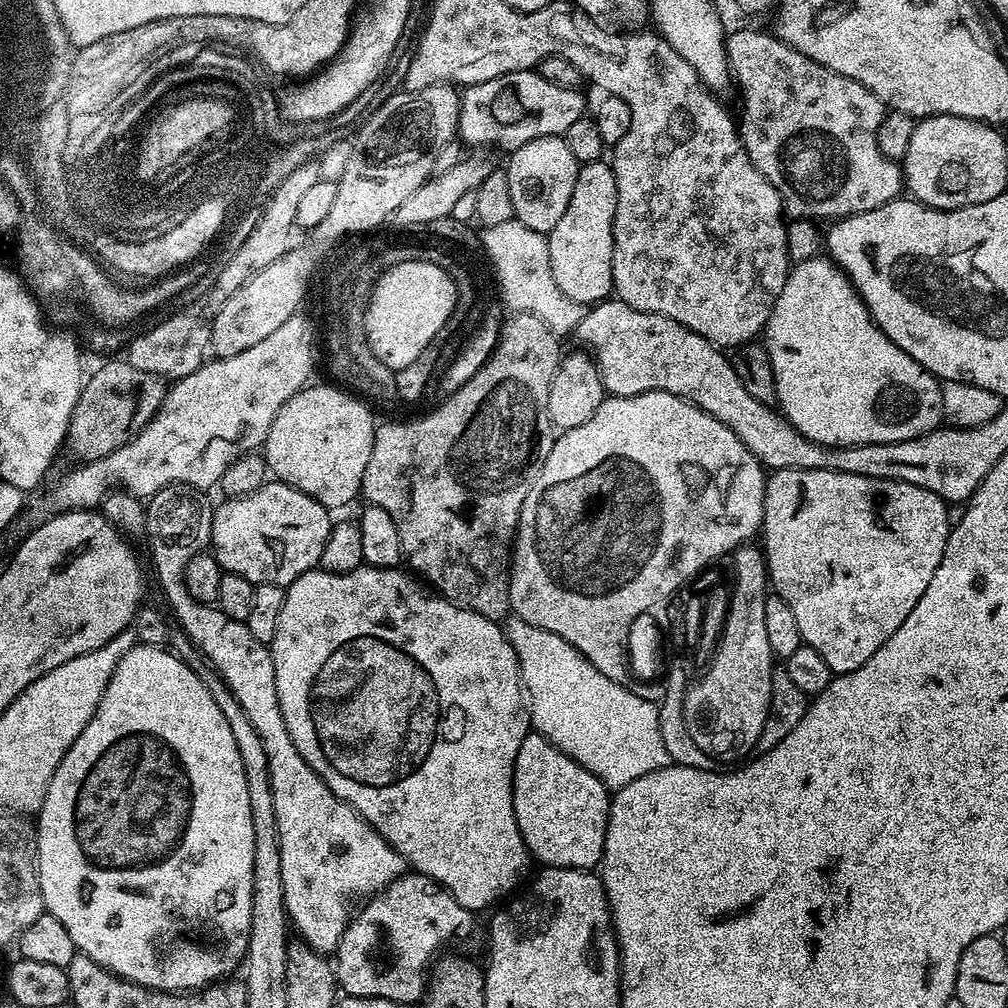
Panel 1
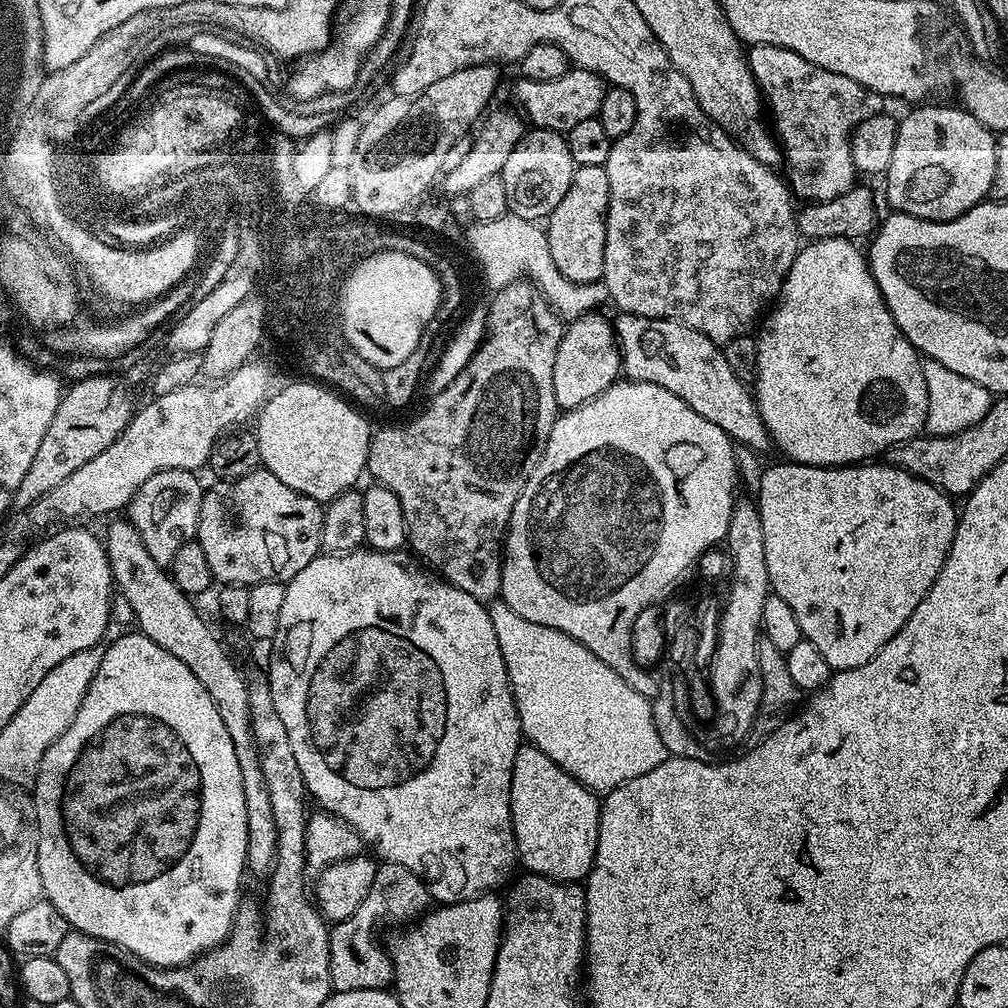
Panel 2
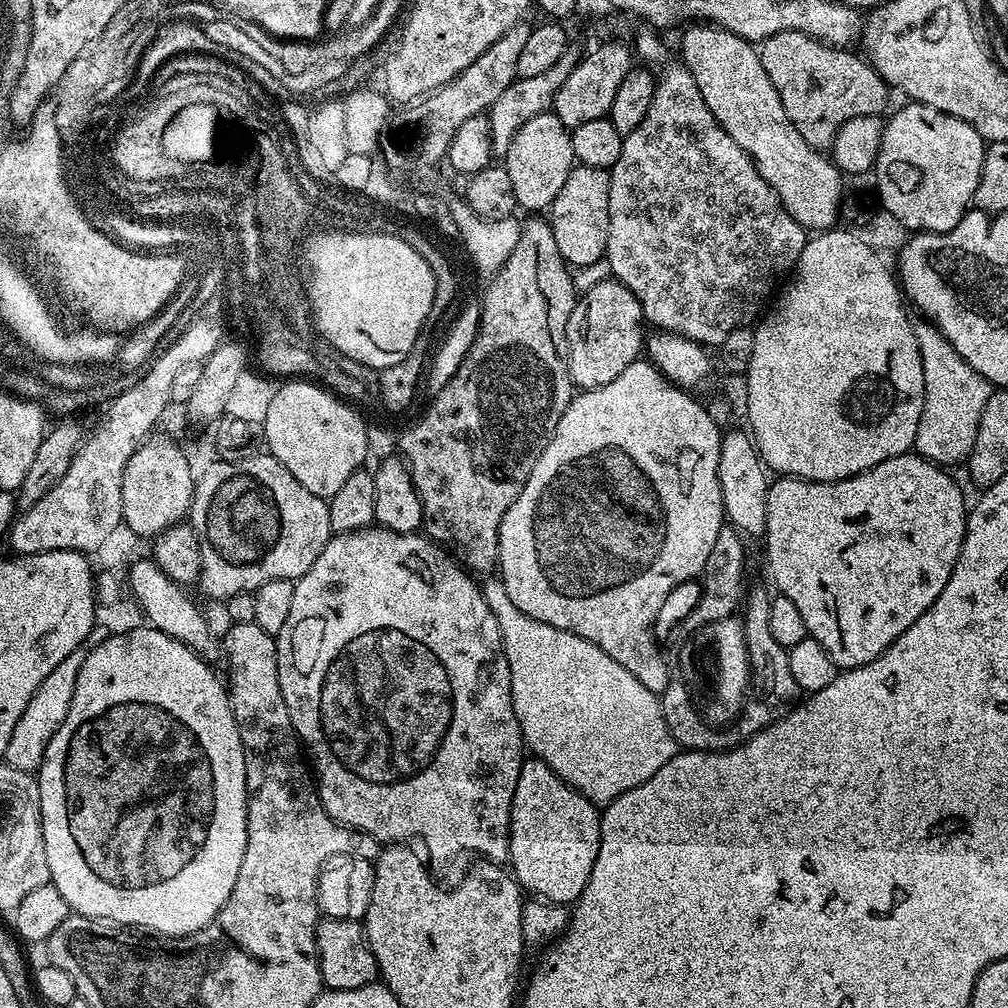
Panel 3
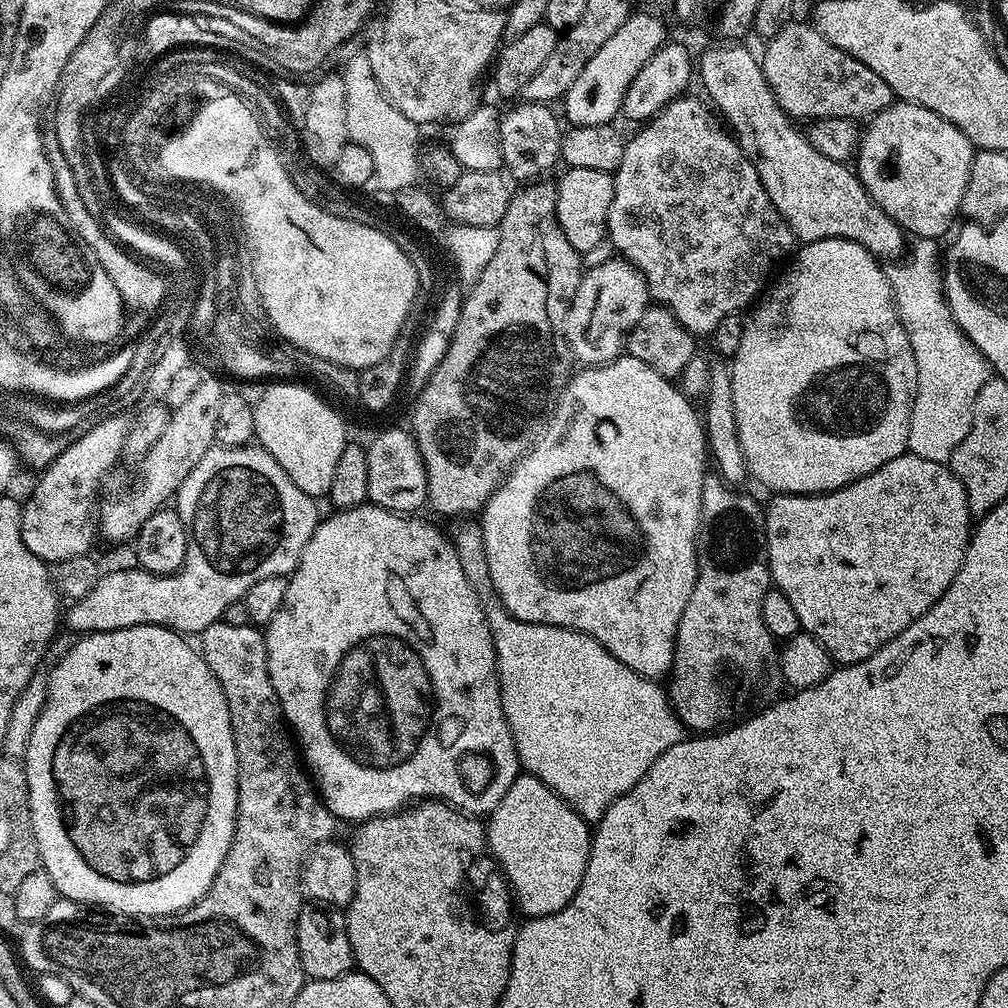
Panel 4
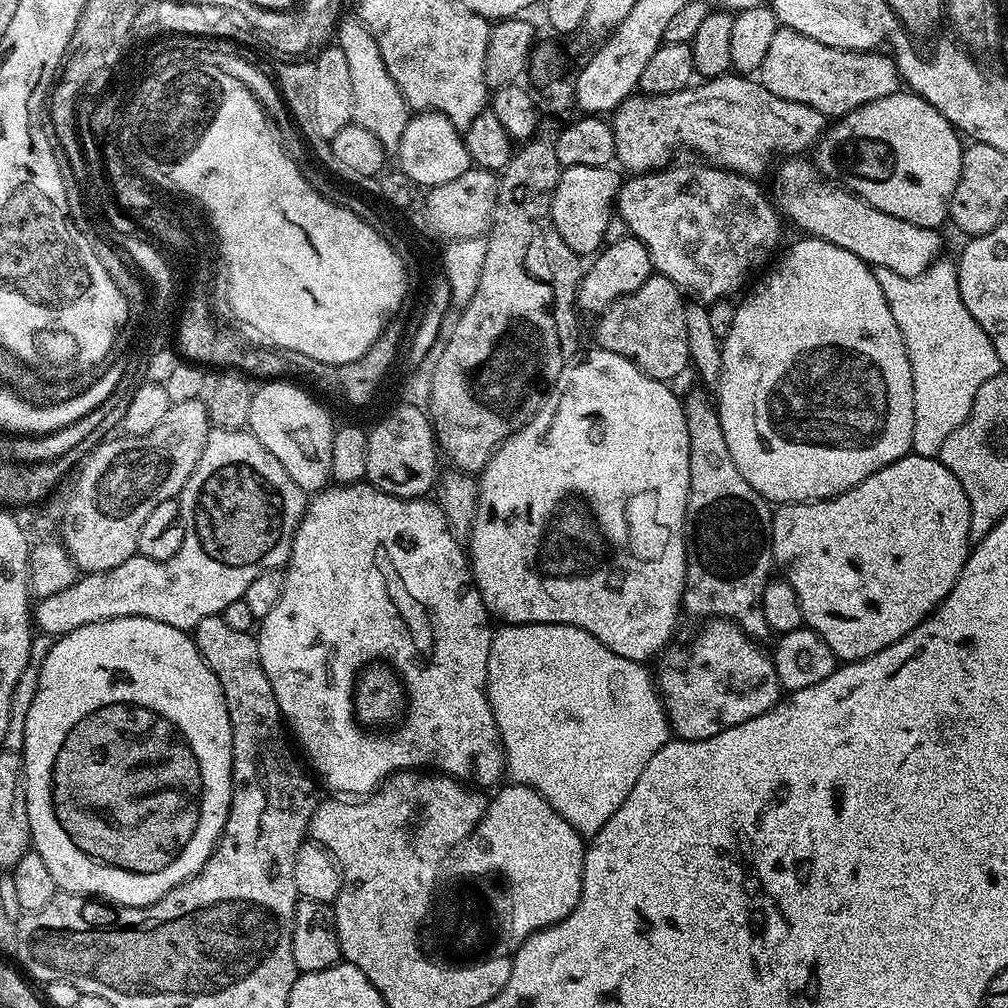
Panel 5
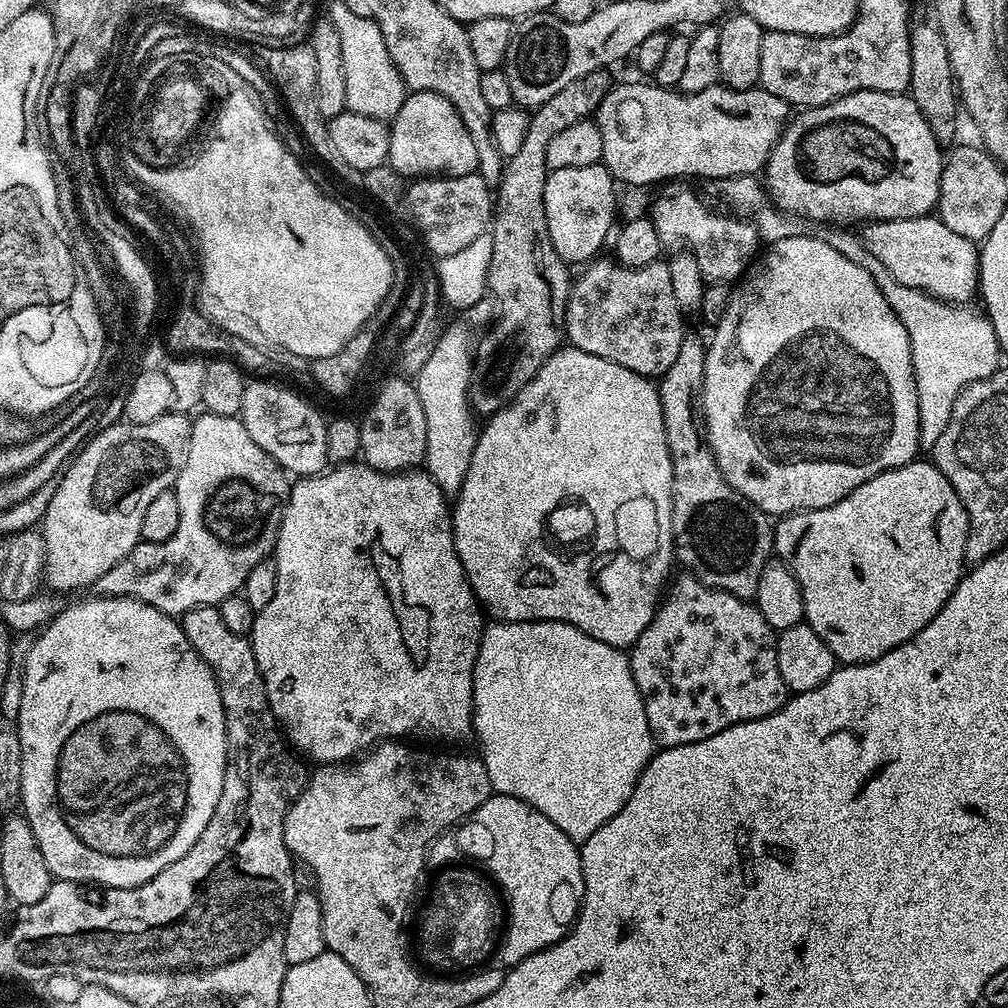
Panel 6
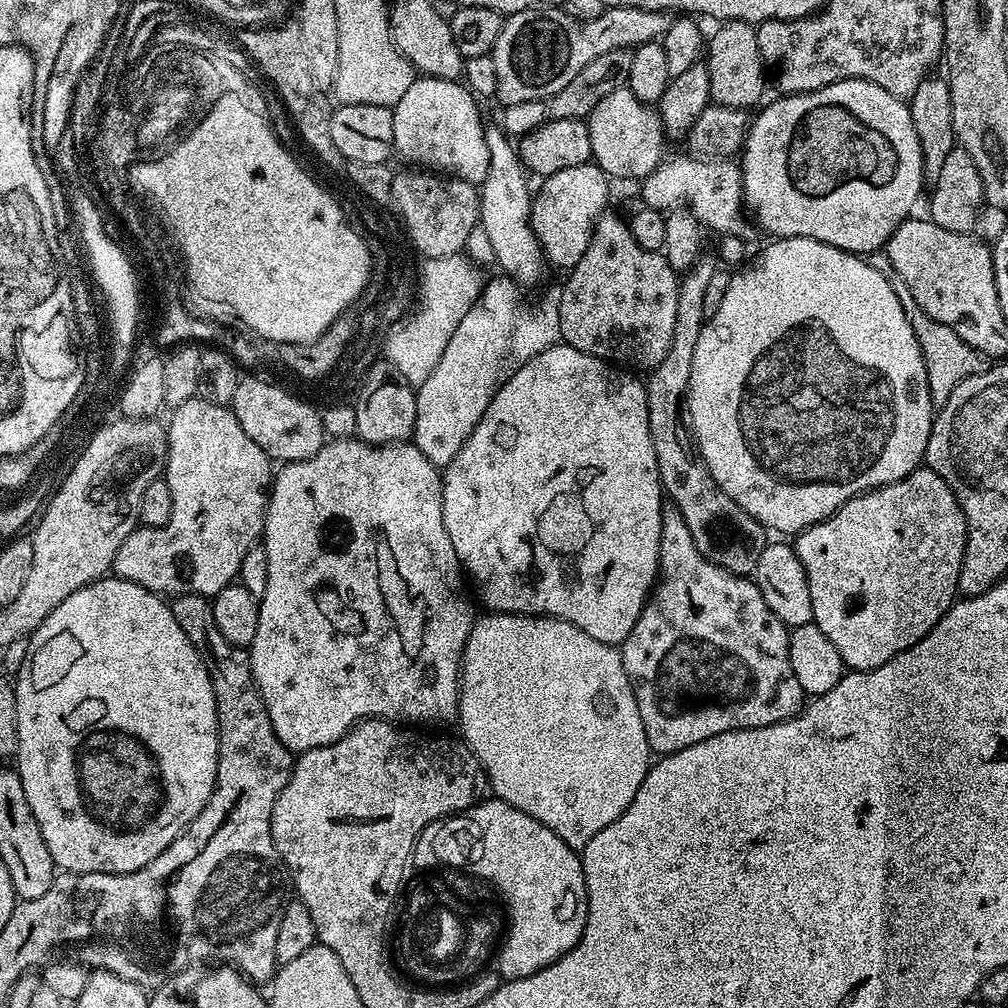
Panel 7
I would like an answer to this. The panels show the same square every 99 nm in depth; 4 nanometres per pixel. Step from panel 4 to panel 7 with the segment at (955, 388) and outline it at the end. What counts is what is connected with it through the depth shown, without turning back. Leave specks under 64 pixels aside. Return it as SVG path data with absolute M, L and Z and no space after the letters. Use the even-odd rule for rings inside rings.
M887 251L869 252L866 259L871 268L878 270L878 274L882 274L882 278L886 278L886 282L890 282L894 294L898 294L898 302L902 302L902 310L910 322L912 333L918 338L918 346L926 366L930 398L933 405L944 404L946 398L950 398L954 386L958 386L958 382L984 371L986 367L985 357L981 356L979 352L975 352L970 346L966 346L966 342L962 342L962 338L958 338L958 334L954 334L954 330L950 330L950 326L939 324L934 318L930 318L922 311L918 302L914 302L914 294L910 294L906 282L902 282L898 270L894 270Z

